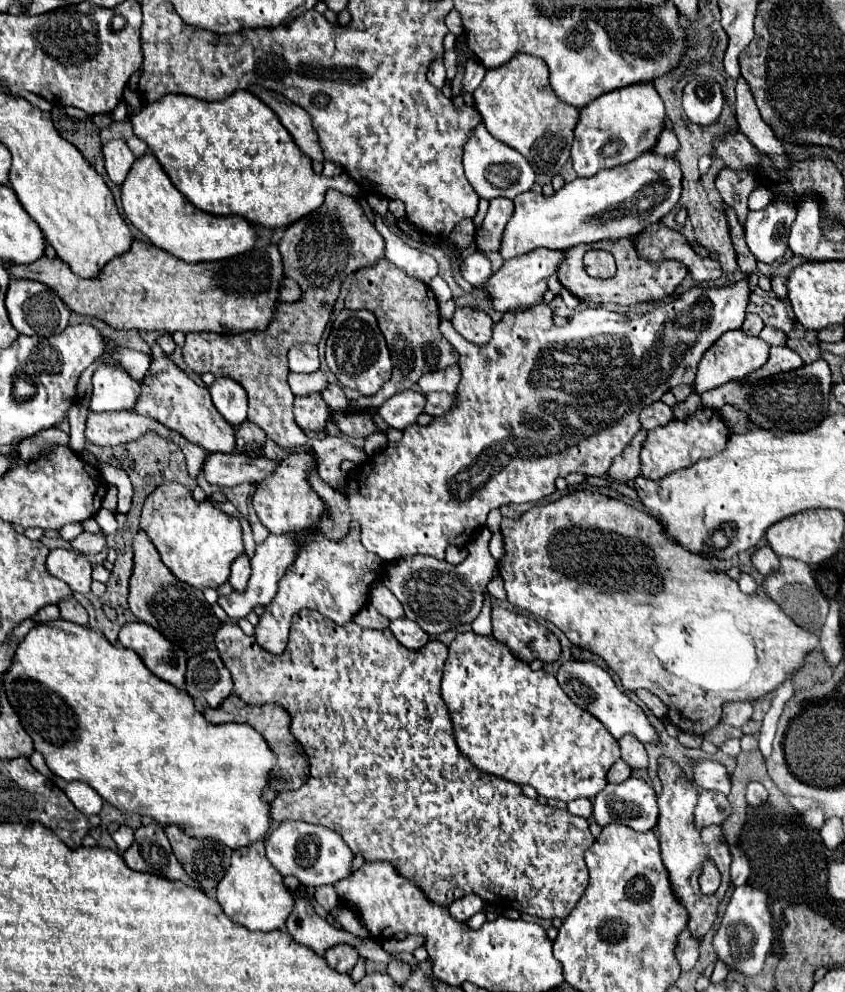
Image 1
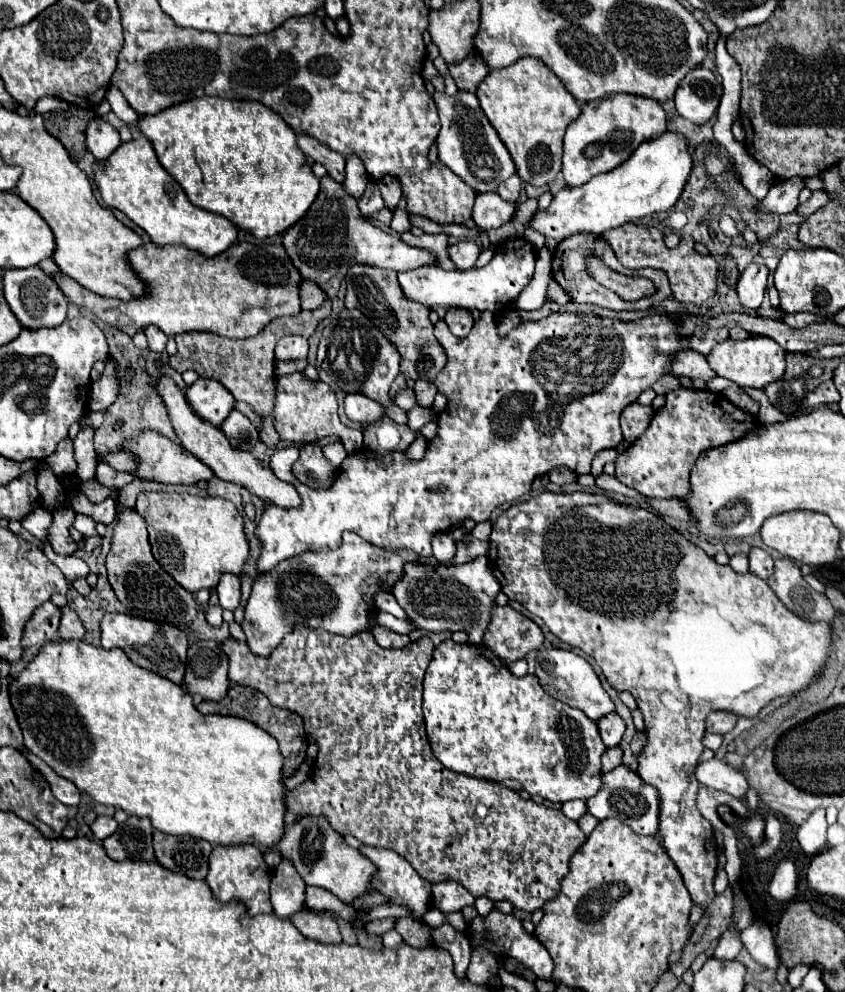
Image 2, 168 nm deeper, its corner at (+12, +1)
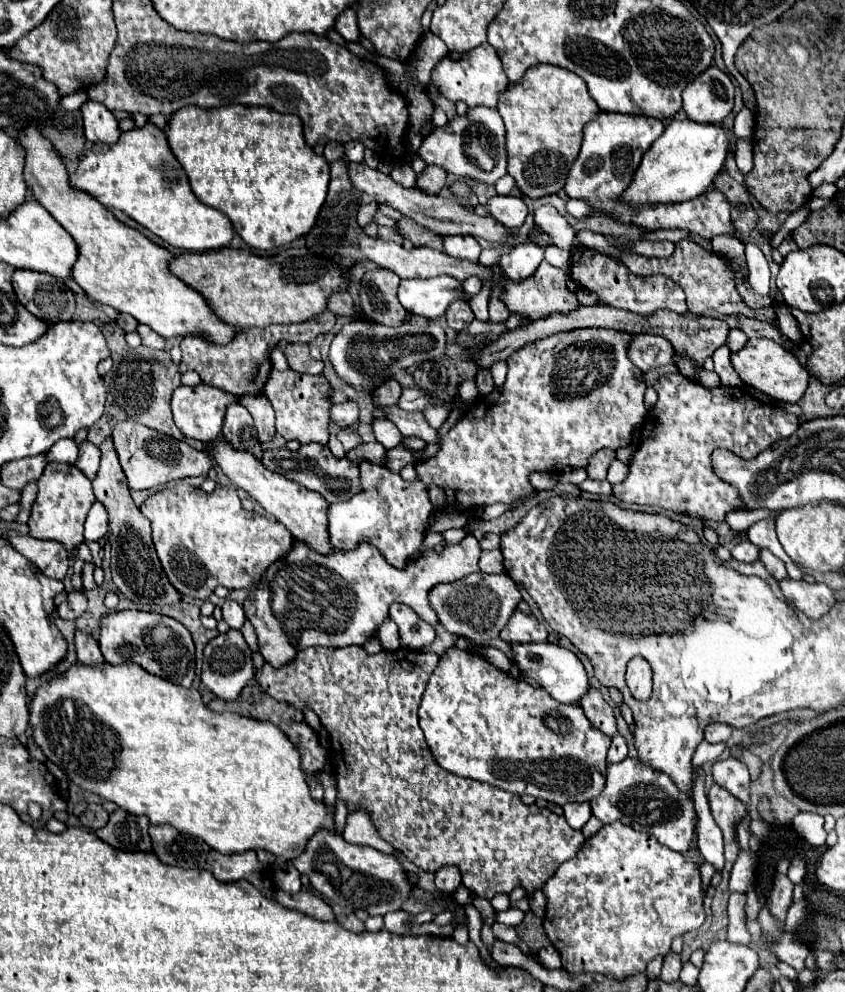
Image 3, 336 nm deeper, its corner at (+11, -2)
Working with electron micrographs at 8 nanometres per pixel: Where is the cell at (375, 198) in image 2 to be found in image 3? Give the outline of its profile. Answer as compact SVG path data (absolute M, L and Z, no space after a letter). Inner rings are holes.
M369 203L369 205L361 205L359 213L357 213L357 221L361 227L365 227L367 223L371 223L371 217L373 213L377 211L377 203Z

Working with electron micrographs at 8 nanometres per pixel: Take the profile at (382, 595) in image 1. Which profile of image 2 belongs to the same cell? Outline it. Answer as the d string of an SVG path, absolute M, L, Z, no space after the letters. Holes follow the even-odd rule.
M386 590L376 594L376 608L382 610L382 612L392 614L392 616L396 616L396 618L406 618L406 614L404 614L404 610L398 606L396 598L394 598L390 592L386 592Z

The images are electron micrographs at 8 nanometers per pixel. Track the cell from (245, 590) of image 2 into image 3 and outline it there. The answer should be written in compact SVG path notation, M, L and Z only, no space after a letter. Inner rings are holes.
M246 619L241 629L241 632L243 634L246 643L249 645L249 648L254 652L258 652L259 646L258 646L257 635L255 633L253 625L248 619Z

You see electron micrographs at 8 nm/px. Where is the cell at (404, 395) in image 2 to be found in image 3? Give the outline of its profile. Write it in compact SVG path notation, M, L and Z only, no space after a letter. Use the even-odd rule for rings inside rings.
M387 379L387 381L383 381L373 393L371 393L371 401L373 401L373 405L383 405L383 407L387 407L387 405L393 405L393 403L397 403L397 399L401 397L401 385L395 381L395 379Z

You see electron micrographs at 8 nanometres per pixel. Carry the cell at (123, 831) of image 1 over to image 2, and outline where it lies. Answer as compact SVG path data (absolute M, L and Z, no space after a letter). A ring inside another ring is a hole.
M98 816L98 818L96 818L96 822L94 822L90 828L92 828L92 832L94 832L94 836L96 836L98 840L104 840L106 836L112 836L112 832L116 832L118 822L116 822L114 818Z

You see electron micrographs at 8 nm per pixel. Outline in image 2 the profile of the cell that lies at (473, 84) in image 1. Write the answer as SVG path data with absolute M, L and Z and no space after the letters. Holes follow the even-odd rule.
M434 92L434 102L440 114L442 130L436 138L438 158L446 164L456 176L460 176L474 192L494 192L504 180L516 174L514 160L496 130L490 126L488 118L478 106L478 98L474 92L456 92L456 96L448 96L444 92Z

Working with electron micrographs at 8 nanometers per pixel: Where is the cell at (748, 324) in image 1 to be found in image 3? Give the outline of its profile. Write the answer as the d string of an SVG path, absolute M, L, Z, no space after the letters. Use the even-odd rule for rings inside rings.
M731 329L729 335L727 335L727 343L725 345L729 345L731 353L737 353L745 343L747 343L747 335L741 329Z

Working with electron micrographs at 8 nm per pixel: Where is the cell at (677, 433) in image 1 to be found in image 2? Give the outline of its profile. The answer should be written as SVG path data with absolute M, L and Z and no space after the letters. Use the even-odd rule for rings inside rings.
M674 388L666 394L666 406L658 412L654 412L654 418L650 422L650 426L646 428L646 432L628 446L626 452L622 452L616 460L616 478L626 484L628 488L638 490L640 494L648 496L648 498L684 498L688 494L688 476L690 476L690 468L696 462L696 458L700 456L700 452L708 450L708 448L716 448L728 442L738 440L740 436L744 436L746 432L750 432L752 428L756 428L756 420L752 420L746 412L742 412L740 408L732 406L724 396L720 396L718 392L704 392L704 390L688 390L688 388Z

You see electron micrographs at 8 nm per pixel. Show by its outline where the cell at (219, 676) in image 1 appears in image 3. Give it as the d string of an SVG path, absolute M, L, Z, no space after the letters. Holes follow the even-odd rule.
M229 629L223 635L217 635L215 639L211 639L205 647L205 655L203 655L203 673L201 673L201 681L219 697L225 701L235 701L239 691L253 679L255 675L255 667L253 667L253 659L251 659L251 649L245 643L241 631Z

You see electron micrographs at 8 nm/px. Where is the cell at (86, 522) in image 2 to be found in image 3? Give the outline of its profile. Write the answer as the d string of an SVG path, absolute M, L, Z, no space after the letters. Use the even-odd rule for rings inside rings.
M47 463L41 479L37 481L39 493L33 503L29 519L29 535L37 539L51 539L73 551L83 543L83 523L89 513L89 507L95 503L91 481L81 475L75 465L69 463Z

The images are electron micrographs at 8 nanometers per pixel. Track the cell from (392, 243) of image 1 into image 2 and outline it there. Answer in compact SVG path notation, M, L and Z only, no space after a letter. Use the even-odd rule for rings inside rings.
M512 238L512 240L506 240L502 246L498 246L490 264L486 264L482 268L472 268L472 270L464 270L464 272L460 272L460 270L446 272L438 266L424 266L424 268L408 270L408 272L398 272L398 282L400 282L406 298L426 304L428 308L458 306L458 308L480 310L480 312L484 312L484 310L502 312L510 304L516 302L518 294L532 280L534 262L536 262L536 250L532 248L532 244L528 244L524 238Z

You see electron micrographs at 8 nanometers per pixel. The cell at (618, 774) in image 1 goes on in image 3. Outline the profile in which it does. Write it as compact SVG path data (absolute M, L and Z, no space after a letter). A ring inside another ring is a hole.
M617 733L617 735L613 737L611 747L609 747L607 761L609 761L609 763L619 763L619 761L623 761L625 757L627 757L627 741Z

